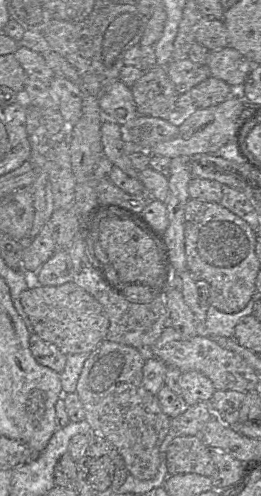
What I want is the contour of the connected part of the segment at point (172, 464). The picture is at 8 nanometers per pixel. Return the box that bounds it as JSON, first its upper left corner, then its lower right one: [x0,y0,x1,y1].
[166,435,217,476]

